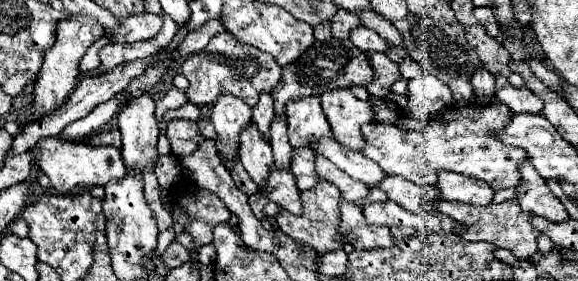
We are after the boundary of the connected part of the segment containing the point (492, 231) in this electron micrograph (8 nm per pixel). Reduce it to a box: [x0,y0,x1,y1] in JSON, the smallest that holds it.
[435,201,541,259]

